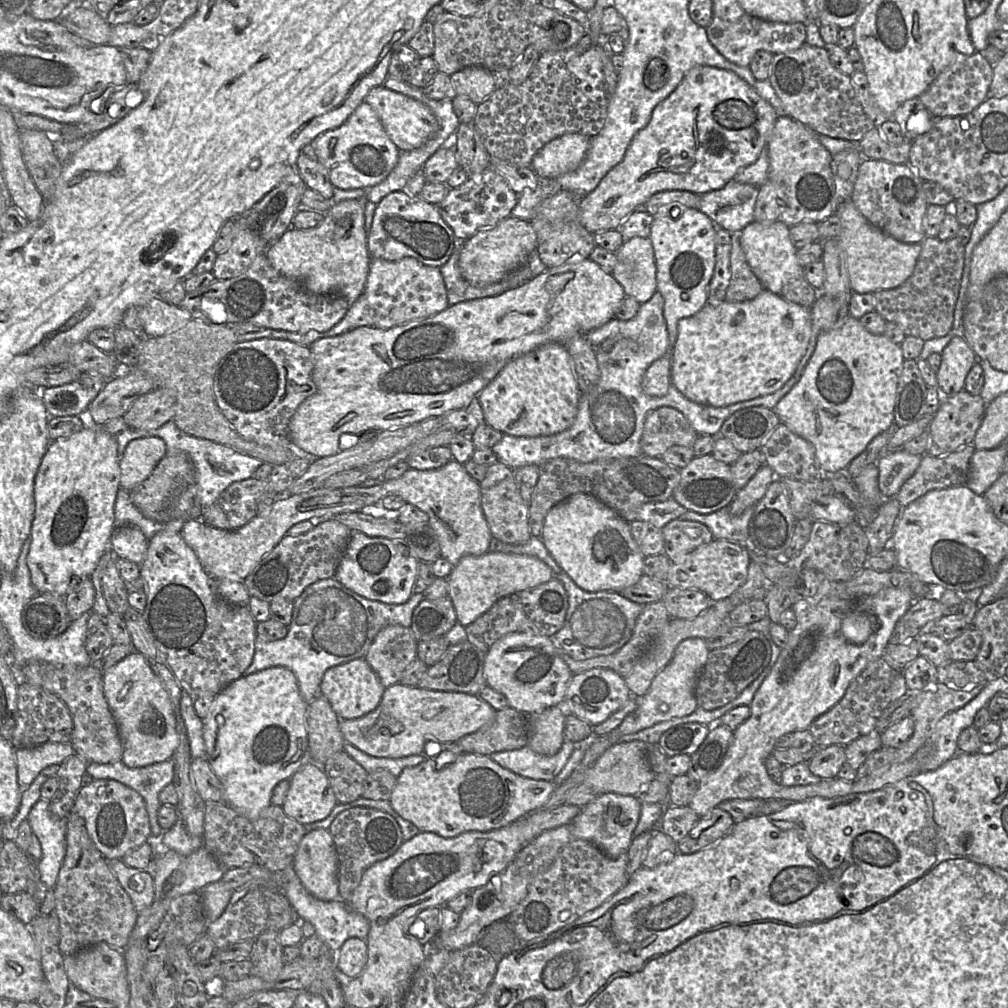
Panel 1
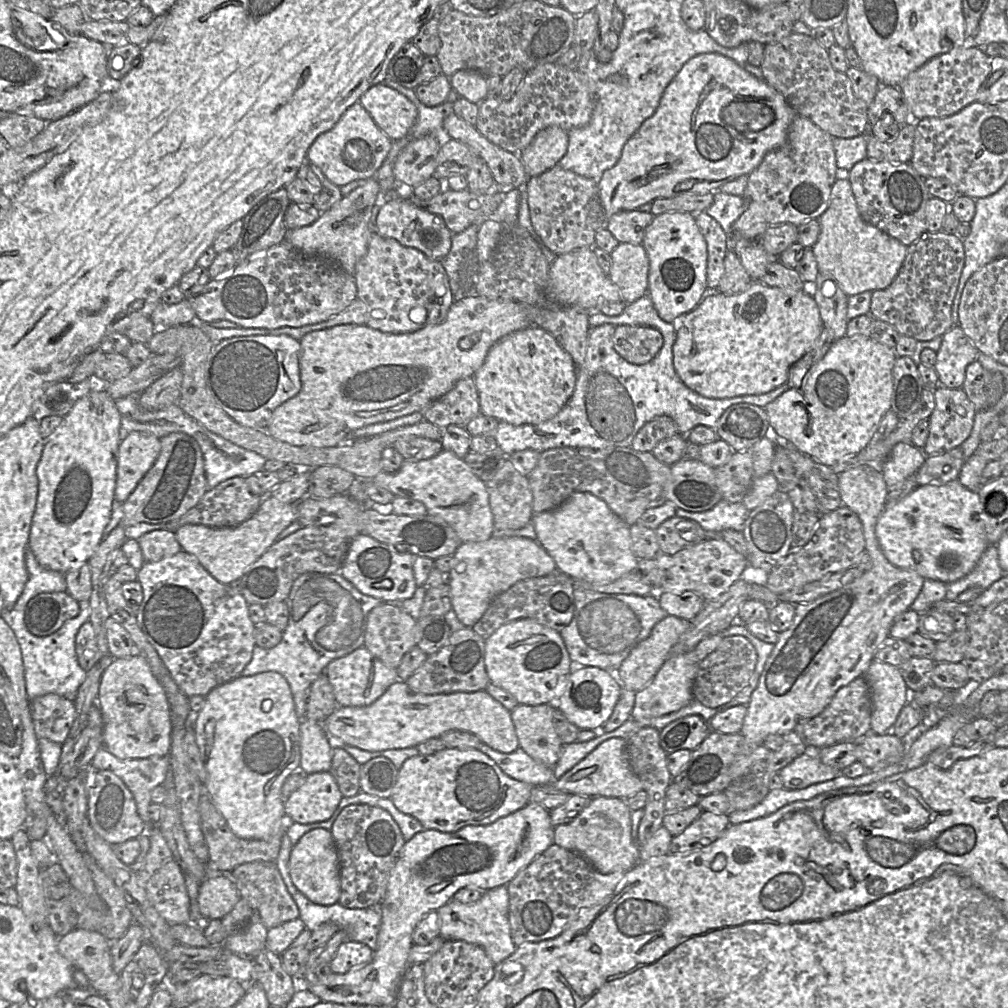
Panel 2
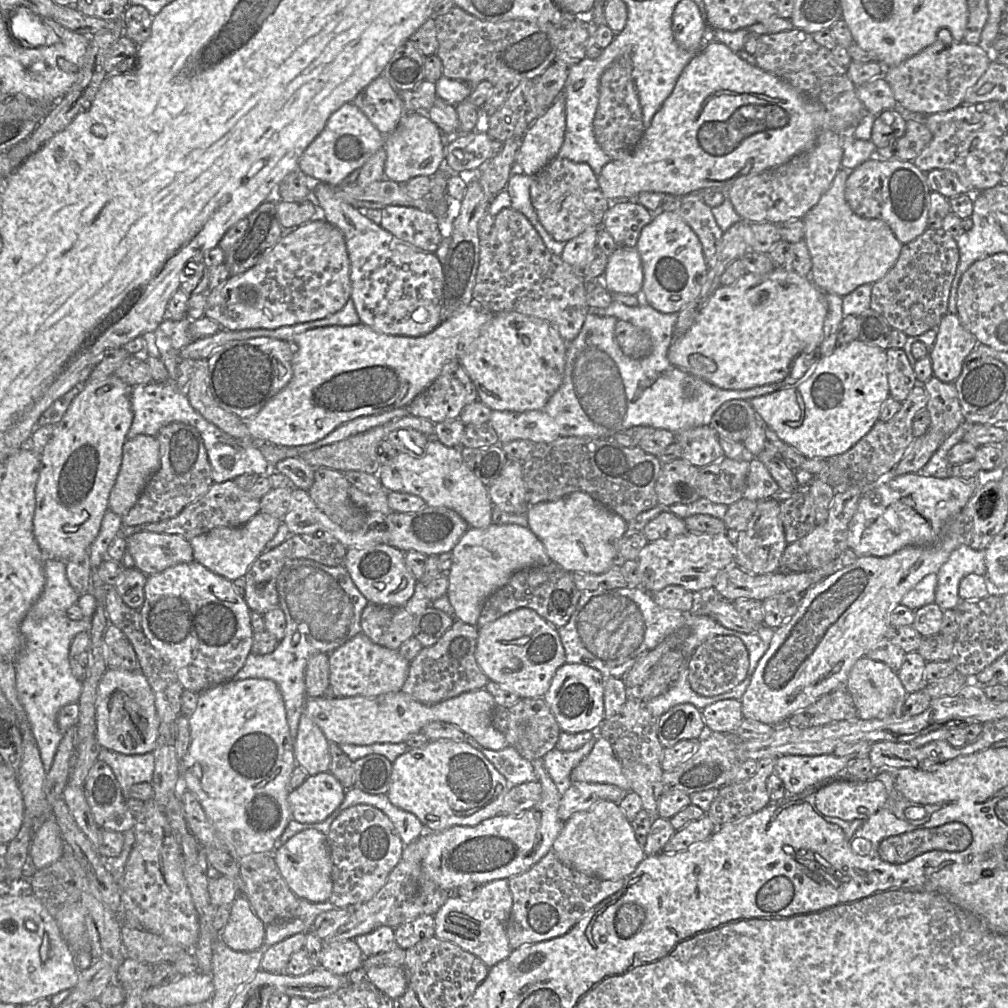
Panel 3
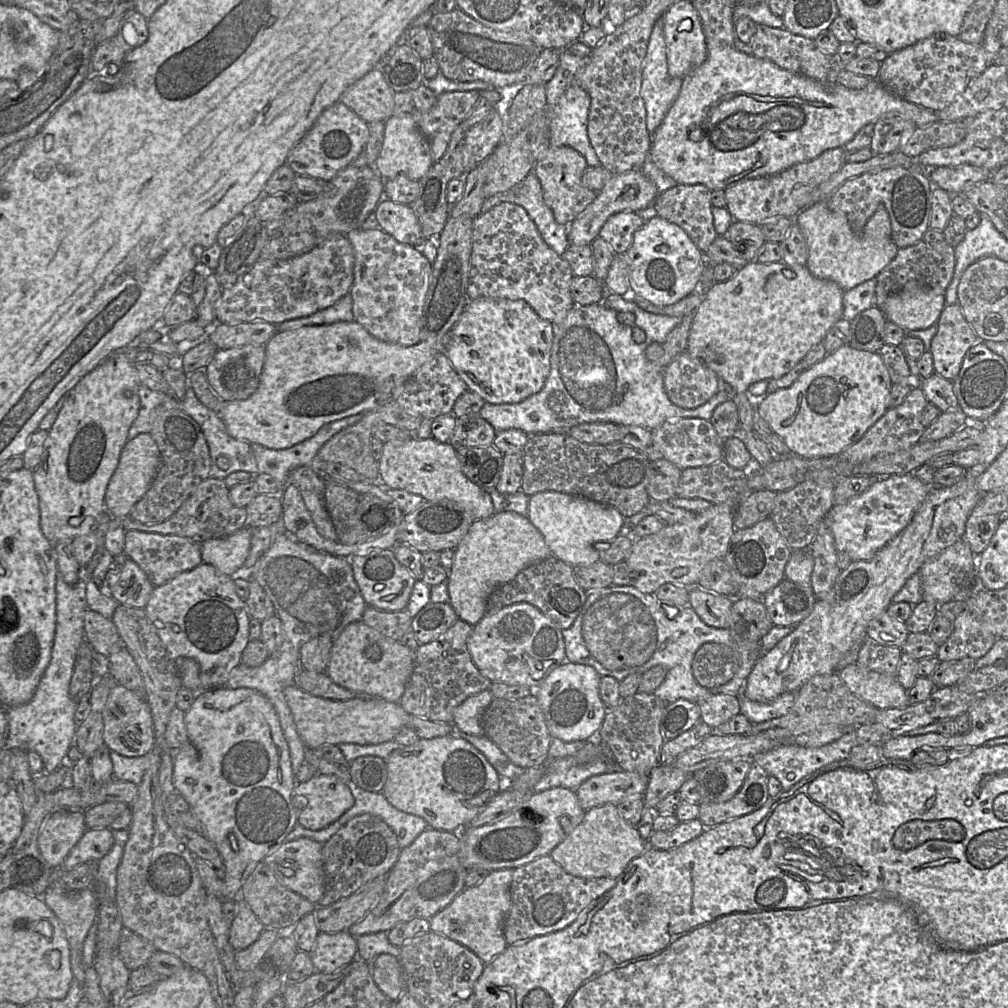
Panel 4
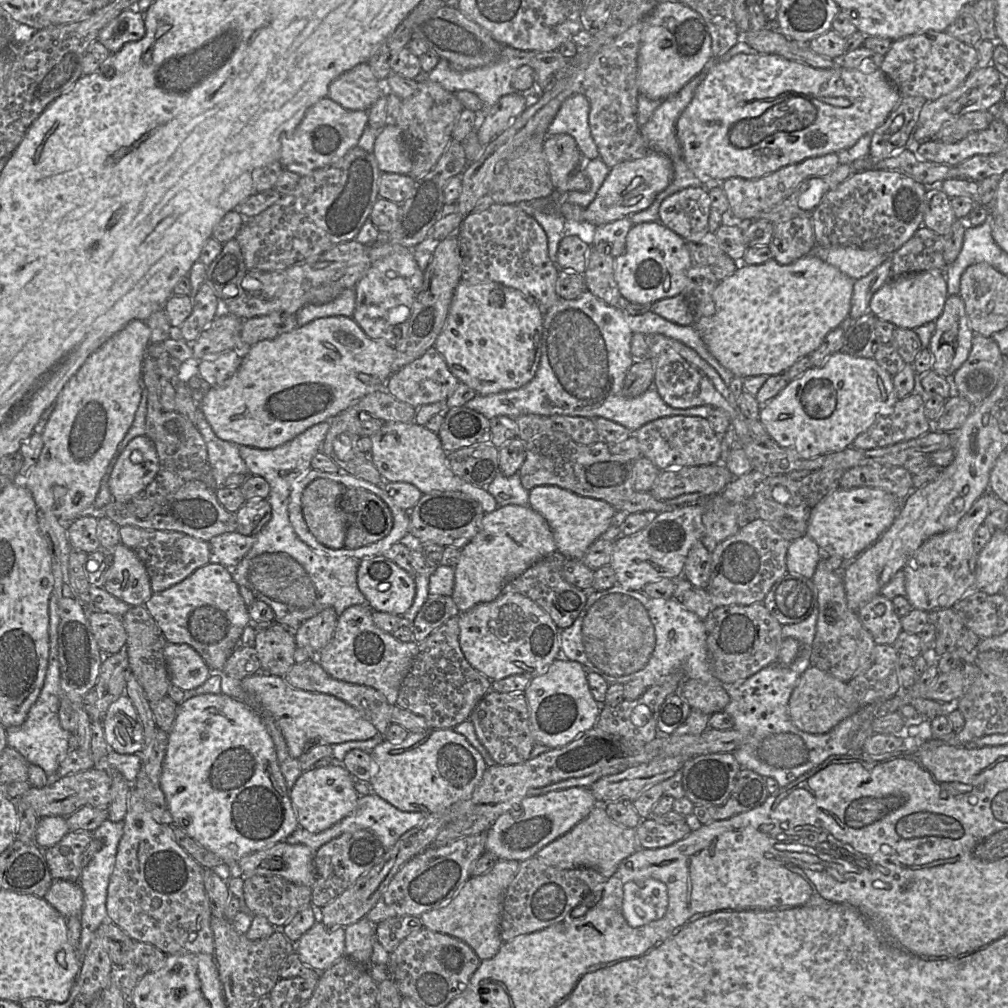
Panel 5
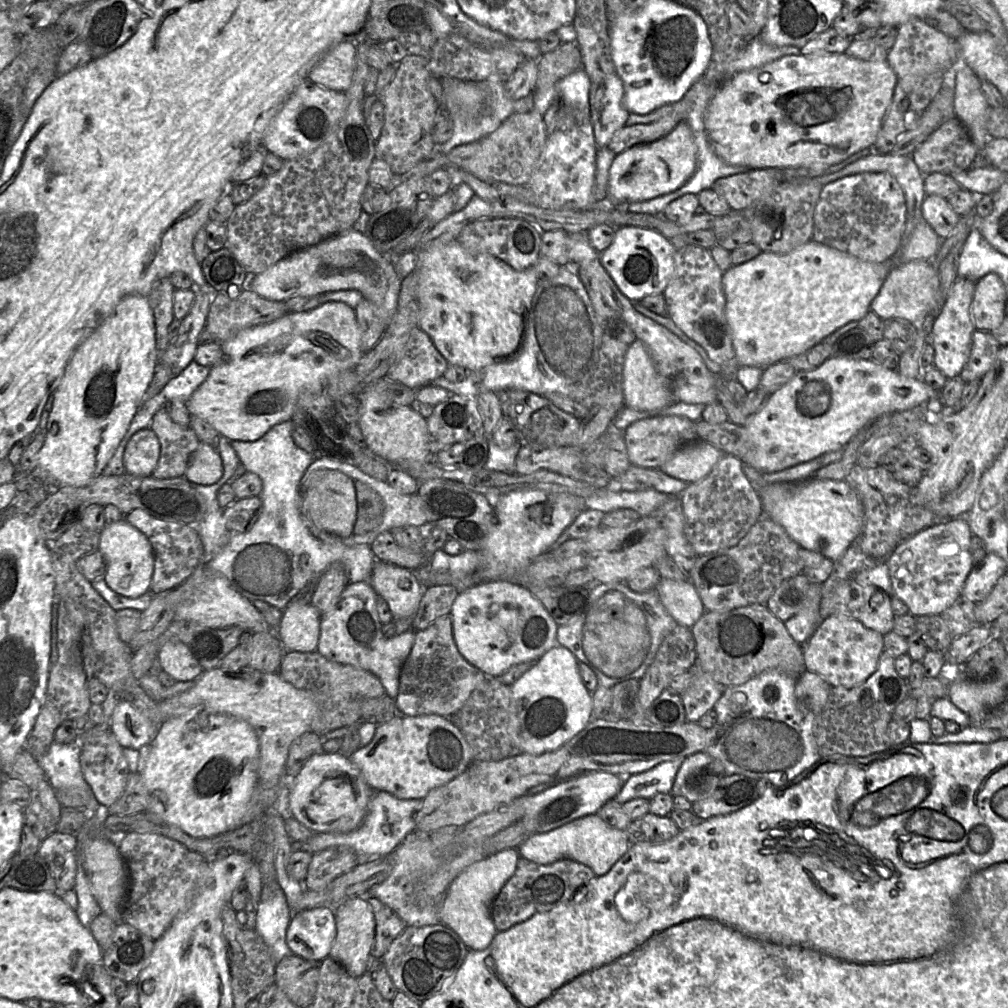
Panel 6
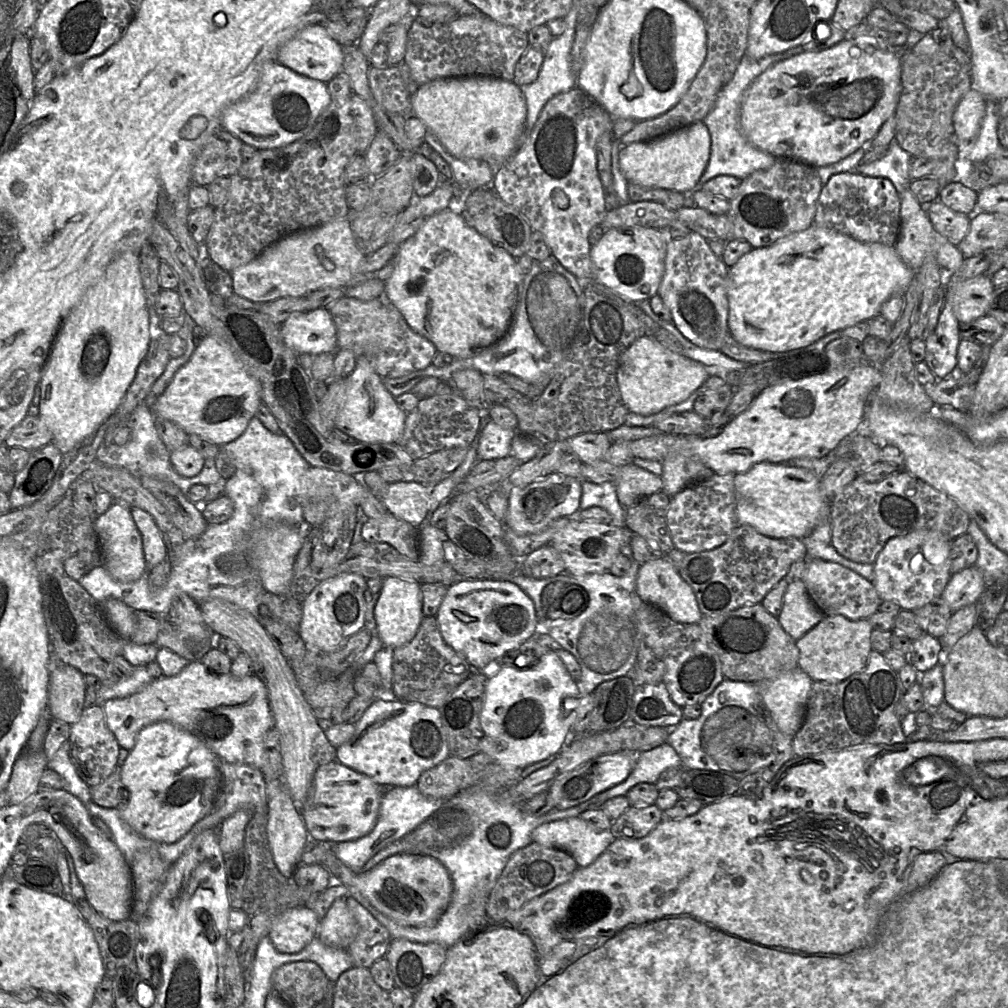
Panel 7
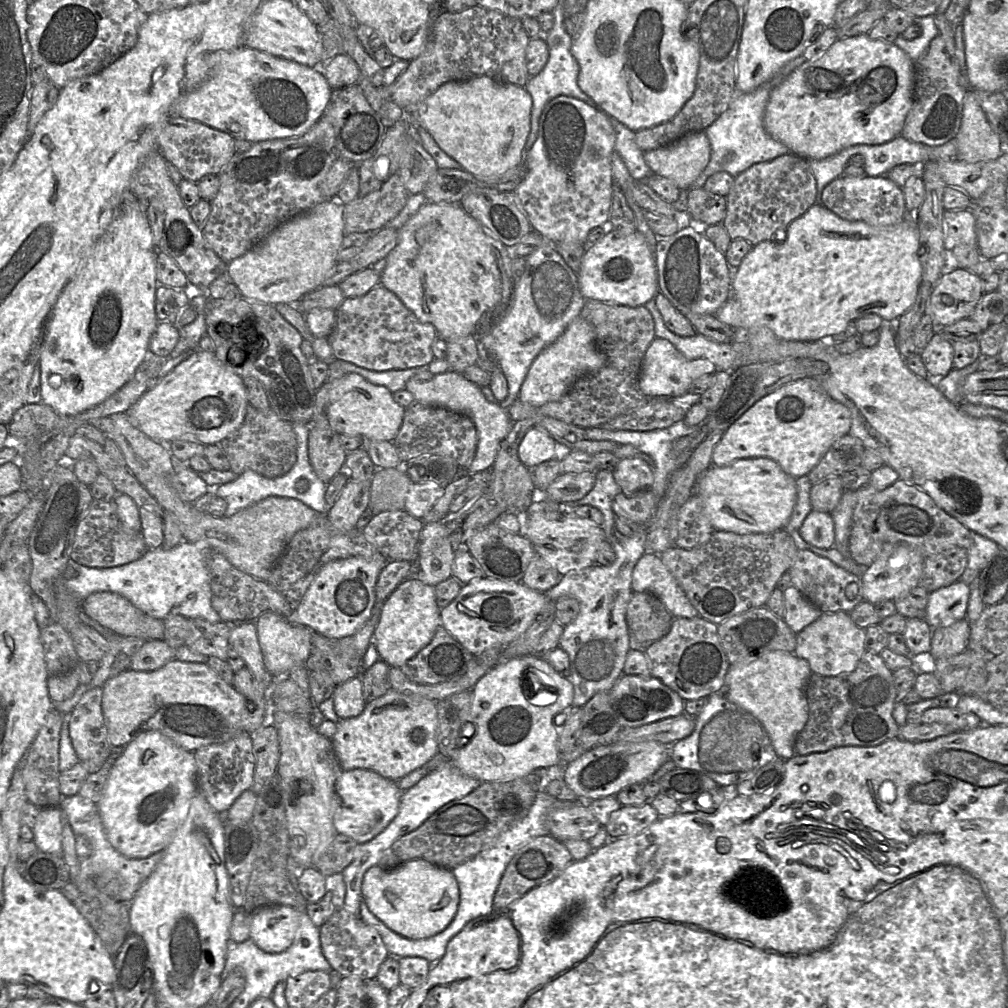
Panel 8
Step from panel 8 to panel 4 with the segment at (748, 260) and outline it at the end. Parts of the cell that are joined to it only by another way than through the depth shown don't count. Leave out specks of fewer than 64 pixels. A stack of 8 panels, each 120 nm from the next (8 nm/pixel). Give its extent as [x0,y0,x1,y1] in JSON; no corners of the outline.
[687,261,843,393]

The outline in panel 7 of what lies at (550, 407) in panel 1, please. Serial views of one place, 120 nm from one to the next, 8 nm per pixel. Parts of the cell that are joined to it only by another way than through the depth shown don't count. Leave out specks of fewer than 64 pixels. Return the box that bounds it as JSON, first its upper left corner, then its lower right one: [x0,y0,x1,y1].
[384,209,524,358]

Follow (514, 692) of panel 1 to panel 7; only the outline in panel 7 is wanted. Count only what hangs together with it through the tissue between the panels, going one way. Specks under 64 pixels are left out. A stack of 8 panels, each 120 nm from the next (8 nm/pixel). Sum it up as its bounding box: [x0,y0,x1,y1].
[436,579,543,678]

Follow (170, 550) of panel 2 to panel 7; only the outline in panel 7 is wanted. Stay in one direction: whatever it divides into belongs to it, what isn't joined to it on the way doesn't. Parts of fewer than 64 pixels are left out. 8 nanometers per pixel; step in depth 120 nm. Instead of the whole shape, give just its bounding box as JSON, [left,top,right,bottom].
[131,508,167,567]

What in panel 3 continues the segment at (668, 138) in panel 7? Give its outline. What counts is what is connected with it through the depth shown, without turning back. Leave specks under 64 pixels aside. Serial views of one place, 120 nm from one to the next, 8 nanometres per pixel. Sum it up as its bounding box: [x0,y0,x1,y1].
[561,227,599,270]

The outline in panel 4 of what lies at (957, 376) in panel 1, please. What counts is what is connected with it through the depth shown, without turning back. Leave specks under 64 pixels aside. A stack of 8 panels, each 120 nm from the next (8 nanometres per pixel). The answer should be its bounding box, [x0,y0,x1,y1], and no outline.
[931,303,979,381]

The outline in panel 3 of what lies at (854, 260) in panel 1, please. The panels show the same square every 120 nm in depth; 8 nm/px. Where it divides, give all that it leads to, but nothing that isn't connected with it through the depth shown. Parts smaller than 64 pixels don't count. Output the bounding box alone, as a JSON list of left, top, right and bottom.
[802,167,903,297]

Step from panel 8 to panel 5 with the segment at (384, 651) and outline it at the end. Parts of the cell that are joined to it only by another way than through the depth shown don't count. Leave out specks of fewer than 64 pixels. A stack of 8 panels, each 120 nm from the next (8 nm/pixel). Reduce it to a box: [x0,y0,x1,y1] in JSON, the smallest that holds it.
[357,555,415,616]

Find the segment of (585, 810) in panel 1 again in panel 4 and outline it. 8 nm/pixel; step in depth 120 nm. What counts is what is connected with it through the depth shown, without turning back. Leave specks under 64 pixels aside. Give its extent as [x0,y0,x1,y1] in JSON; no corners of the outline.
[549,803,647,879]

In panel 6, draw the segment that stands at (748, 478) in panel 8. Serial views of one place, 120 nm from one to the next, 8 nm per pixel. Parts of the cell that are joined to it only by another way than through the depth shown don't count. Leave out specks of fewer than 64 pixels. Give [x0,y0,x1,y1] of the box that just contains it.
[758,478,863,561]

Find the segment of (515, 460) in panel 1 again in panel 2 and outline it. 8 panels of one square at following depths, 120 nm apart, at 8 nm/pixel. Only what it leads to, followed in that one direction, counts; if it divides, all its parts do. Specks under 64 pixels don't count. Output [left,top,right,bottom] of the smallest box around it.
[495,294,790,456]

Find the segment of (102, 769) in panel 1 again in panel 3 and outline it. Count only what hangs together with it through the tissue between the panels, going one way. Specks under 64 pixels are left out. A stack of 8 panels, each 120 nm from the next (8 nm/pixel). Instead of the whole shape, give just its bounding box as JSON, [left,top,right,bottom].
[98,748,155,798]

